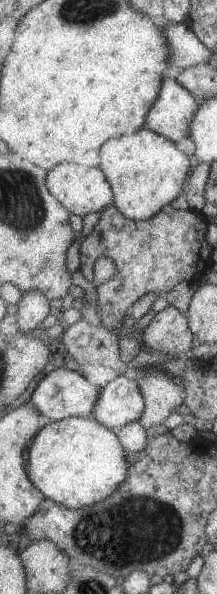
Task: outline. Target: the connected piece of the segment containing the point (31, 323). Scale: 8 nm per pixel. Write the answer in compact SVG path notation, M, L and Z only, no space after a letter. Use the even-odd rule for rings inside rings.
M39 290L24 294L18 305L18 322L21 332L29 333L51 313L51 305L43 292Z

